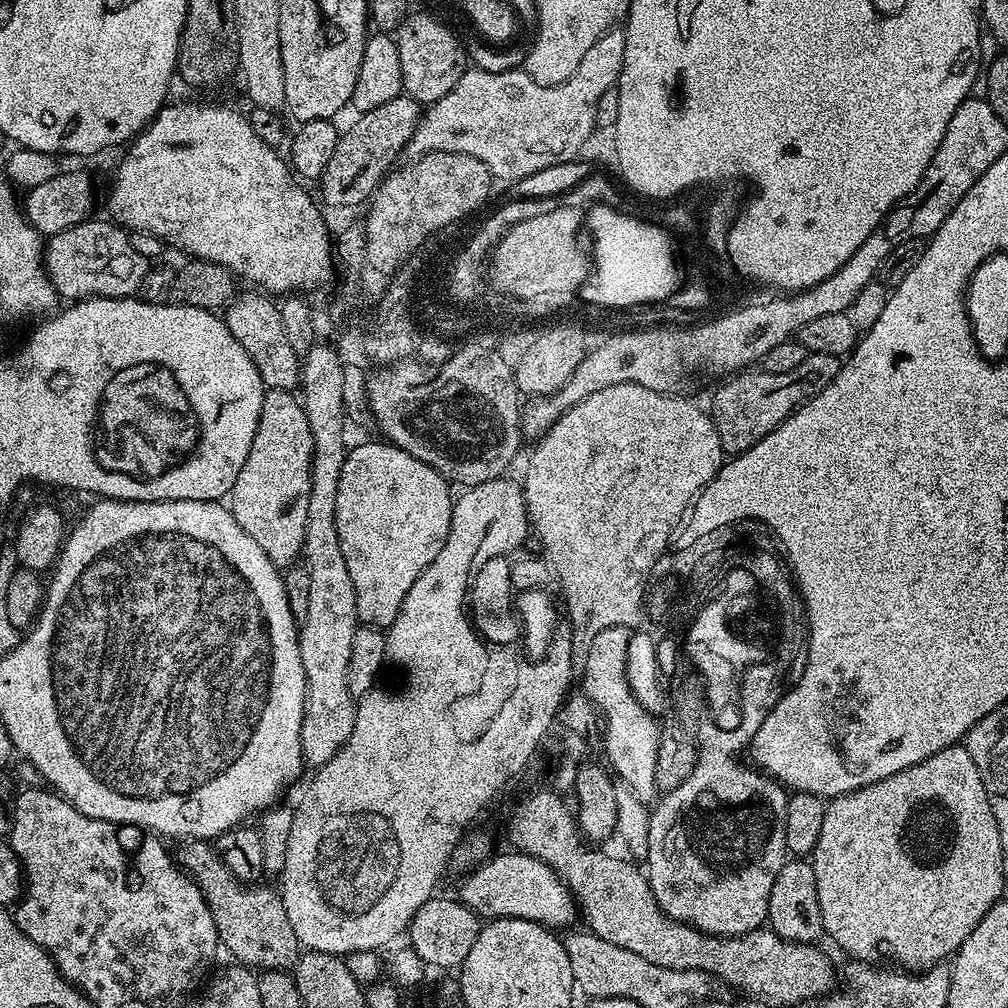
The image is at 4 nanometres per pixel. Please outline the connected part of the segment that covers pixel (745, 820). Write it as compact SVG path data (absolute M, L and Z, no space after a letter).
M727 696L723 703L727 705L729 714L736 716L730 723L722 720L711 720L708 716L692 716L689 720L686 720L686 727L692 733L698 751L688 777L680 784L675 784L670 791L663 793L655 801L654 807L656 809L654 807L651 809L646 875L650 886L654 890L654 898L658 902L658 906L670 918L674 918L683 924L688 924L690 927L696 928L709 936L741 936L747 932L753 932L755 928L765 927L768 918L768 907L770 906L770 889L774 887L774 878L778 878L778 870L782 870L785 860L789 859L790 853L786 846L786 806L788 805L789 793L783 784L779 784L778 781L773 780L770 776L761 774L755 767L749 766L747 763L744 765L736 757L743 748L745 751L751 745L757 723L744 717L748 712L747 706L744 705L747 703L737 702L733 696Z

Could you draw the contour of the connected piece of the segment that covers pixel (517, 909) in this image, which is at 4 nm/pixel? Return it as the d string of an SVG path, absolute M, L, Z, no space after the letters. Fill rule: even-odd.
M507 850L501 856L492 854L480 861L475 868L463 877L460 884L458 899L461 904L476 913L481 918L507 918L510 920L529 920L535 924L543 924L549 930L564 930L578 920L576 901L572 898L572 892L560 881L560 875L546 862L534 858L530 854L519 850Z

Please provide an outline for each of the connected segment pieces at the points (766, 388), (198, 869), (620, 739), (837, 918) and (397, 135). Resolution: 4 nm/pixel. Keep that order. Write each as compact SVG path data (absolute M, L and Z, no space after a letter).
M808 352L802 363L787 374L746 370L729 377L714 394L710 415L718 430L719 441L727 455L744 452L761 441L806 401L818 395L836 377L842 360L839 356Z
M190 840L183 846L180 856L178 852L178 863L202 890L212 911L219 943L228 947L229 954L236 959L233 961L253 970L295 969L302 949L290 918L286 918L286 906L279 891L275 887L249 886L238 879L209 841Z
M610 626L610 630L602 630L596 635L587 653L582 692L595 708L599 719L604 719L604 752L612 763L611 771L618 777L619 783L632 790L637 798L652 802L658 796L654 766L658 762L661 725L658 720L656 724L657 717L647 712L632 693L626 674L626 654L631 637L632 632L622 626Z
M963 743L952 744L946 750L938 750L938 754L930 754L922 762L910 766L906 770L898 770L898 774L890 774L882 782L874 782L865 788L854 790L845 796L837 796L827 801L822 830L818 833L818 842L810 854L810 863L814 870L814 882L818 886L818 906L822 910L822 922L825 933L853 960L876 962L880 952L884 956L893 956L899 967L904 970L927 970L956 955L956 951L970 938L974 926L986 918L986 910L999 904L1004 892L1006 874L1002 870L1002 838L998 830L998 822L994 818L994 810L990 806L990 798L986 794L986 786L978 774L978 766L974 766L974 758L970 758L968 749Z
M403 94L390 98L390 102L378 106L378 110L359 113L357 120L339 133L334 154L318 179L319 199L332 208L356 208L363 200L371 201L376 189L393 171L395 160L401 159L404 147L420 124L421 115L422 105Z

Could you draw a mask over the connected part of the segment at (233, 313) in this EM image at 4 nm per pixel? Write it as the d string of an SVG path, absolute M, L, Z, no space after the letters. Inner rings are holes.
M256 290L248 291L252 292L241 291L228 307L223 309L224 325L228 327L230 334L234 334L238 346L242 346L242 350L250 354L254 366L258 366L258 374L265 389L295 389L300 383L302 358L286 338L286 329L282 326L282 314L277 301L271 295L261 294Z

